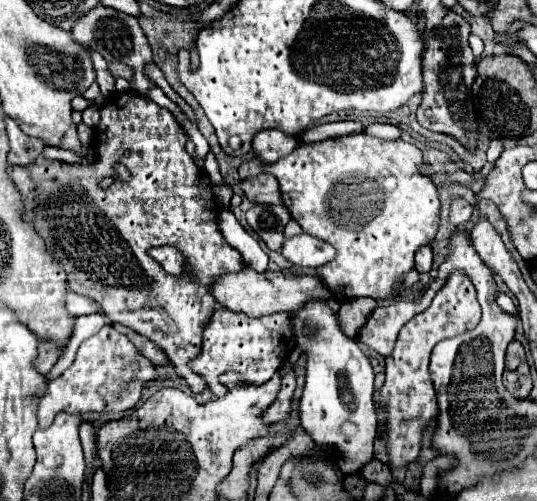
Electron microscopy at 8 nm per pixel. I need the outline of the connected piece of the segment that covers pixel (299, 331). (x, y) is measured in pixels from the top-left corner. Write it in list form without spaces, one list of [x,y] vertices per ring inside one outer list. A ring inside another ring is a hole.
[[[308,299],[294,313],[294,337],[296,347],[306,357],[306,383],[298,401],[300,427],[306,429],[316,445],[338,447],[342,455],[338,461],[342,473],[356,473],[374,455],[372,445],[378,427],[376,409],[372,405],[374,371],[370,361],[360,351],[356,339],[344,333],[338,313],[332,311],[324,299]],[[306,327],[312,329],[312,333],[304,333]],[[342,423],[354,423],[358,427],[354,439],[340,431]]]

